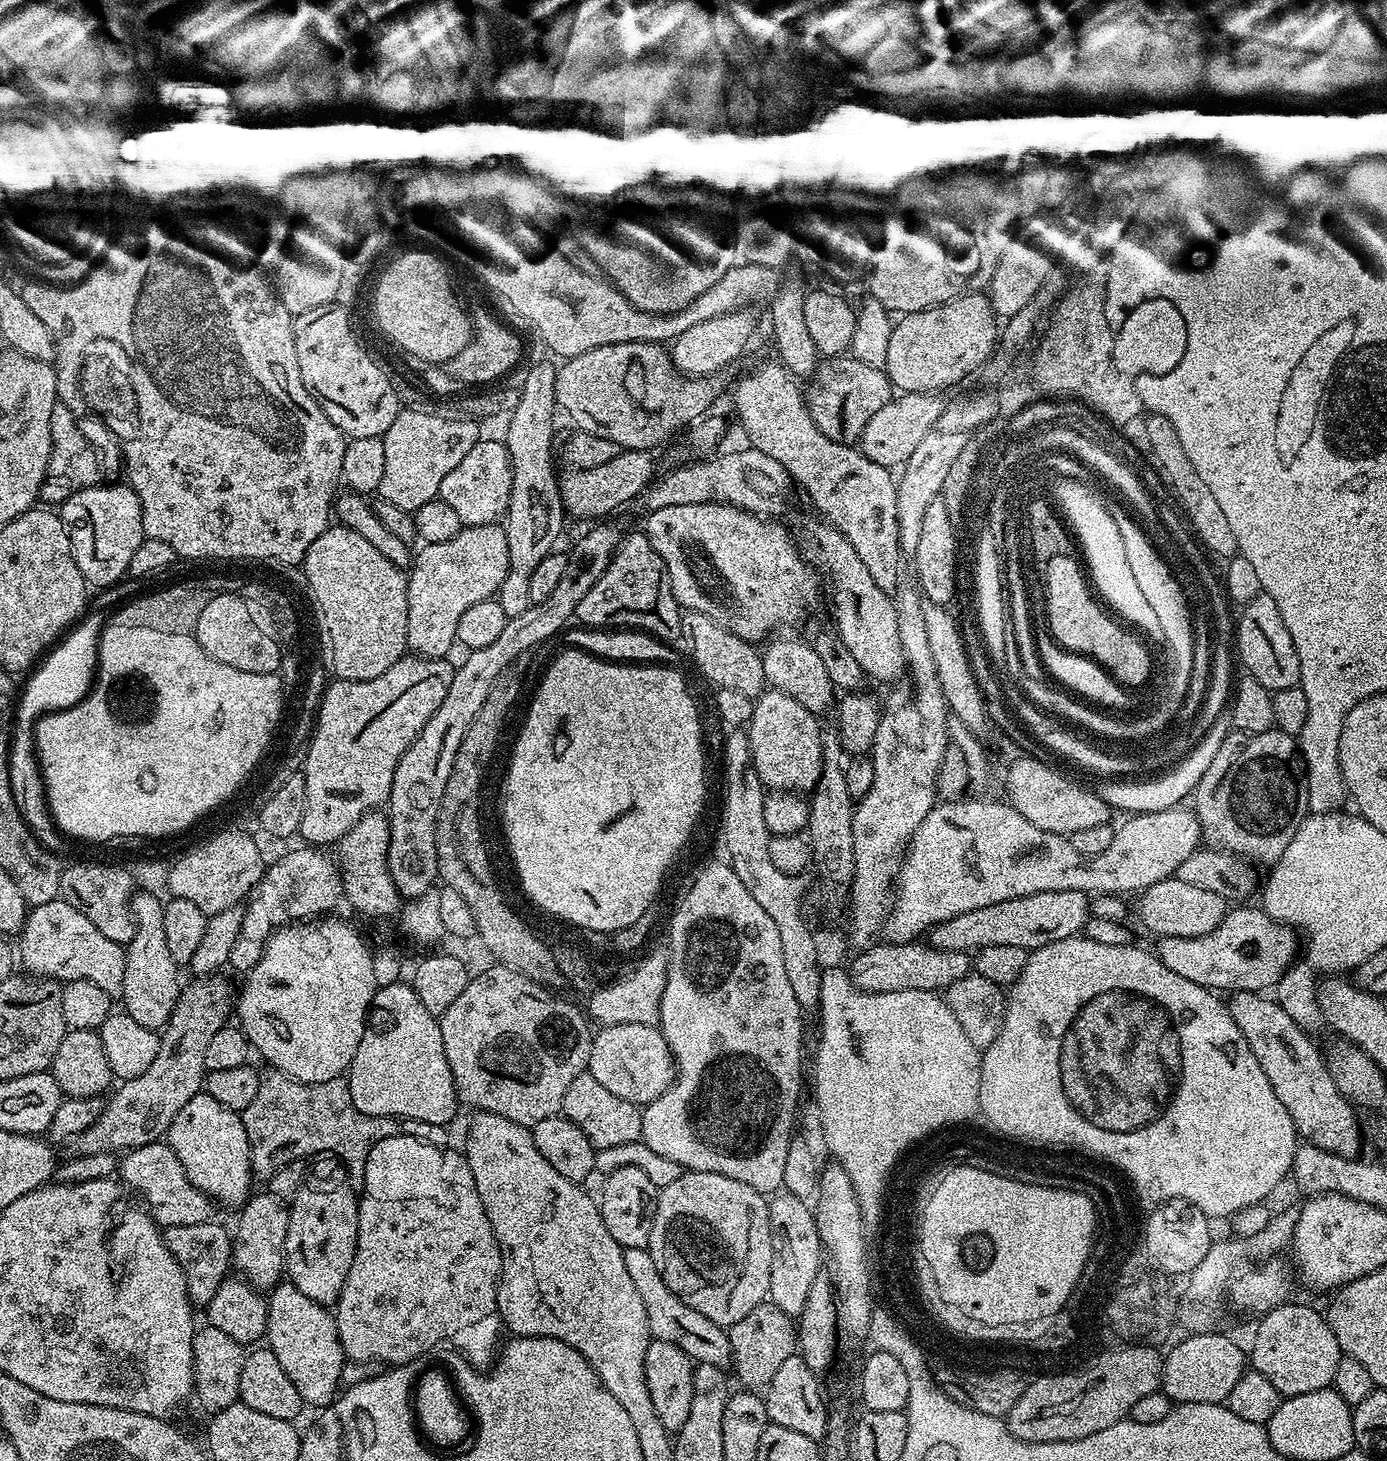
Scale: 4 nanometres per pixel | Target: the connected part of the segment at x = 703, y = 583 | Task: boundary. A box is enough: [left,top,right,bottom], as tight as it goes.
[642,504,822,645]

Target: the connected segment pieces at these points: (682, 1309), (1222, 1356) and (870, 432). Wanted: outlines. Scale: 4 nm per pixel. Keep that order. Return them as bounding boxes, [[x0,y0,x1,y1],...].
[[624,1248,732,1369],[1160,1330,1246,1404],[858,392,945,470]]

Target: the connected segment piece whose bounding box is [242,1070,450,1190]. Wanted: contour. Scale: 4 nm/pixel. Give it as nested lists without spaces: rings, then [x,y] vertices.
[[[265,1071],[260,1077],[258,1095],[246,1106],[242,1119],[250,1142],[252,1174],[260,1182],[267,1182],[274,1170],[282,1170],[286,1162],[331,1154],[348,1172],[350,1186],[360,1190],[364,1186],[366,1158],[382,1138],[409,1136],[440,1148],[448,1148],[450,1144],[449,1129],[443,1124],[362,1114],[362,1110],[354,1106],[354,1098],[350,1098],[350,1086],[344,1076],[330,1078],[330,1082],[307,1084],[291,1080],[285,1072]]]

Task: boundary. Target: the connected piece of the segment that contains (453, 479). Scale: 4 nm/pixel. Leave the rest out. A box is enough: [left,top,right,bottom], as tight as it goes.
[438,440,512,525]

